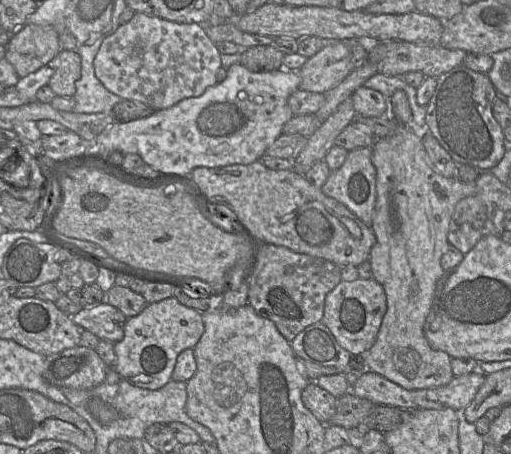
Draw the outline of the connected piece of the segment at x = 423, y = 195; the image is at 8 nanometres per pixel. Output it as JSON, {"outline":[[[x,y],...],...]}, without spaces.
{"outline":[[[399,124],[392,136],[377,138],[372,146],[372,162],[376,169],[376,204],[371,229],[376,242],[371,248],[369,262],[373,279],[385,290],[387,311],[376,341],[369,350],[365,368],[406,390],[444,386],[455,377],[452,358],[446,352],[430,347],[424,335],[424,324],[431,310],[437,282],[446,273],[441,258],[449,245],[448,232],[453,212],[460,200],[475,193],[476,186],[438,173],[430,163],[422,138],[409,125]]]}

